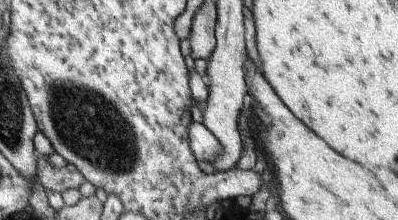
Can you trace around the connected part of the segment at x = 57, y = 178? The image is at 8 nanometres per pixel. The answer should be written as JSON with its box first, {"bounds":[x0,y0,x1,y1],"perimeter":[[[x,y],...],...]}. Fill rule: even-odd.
{"bounds":[37,154,86,193],"perimeter":[[[37,154],[37,183],[48,193],[65,189],[79,188],[86,179],[79,170],[68,171],[64,168],[53,167],[49,163],[49,154]]]}

